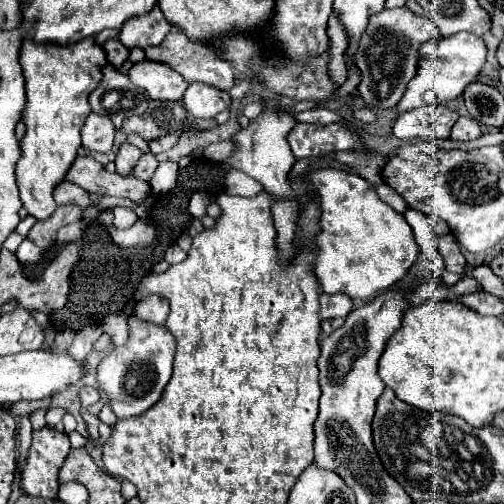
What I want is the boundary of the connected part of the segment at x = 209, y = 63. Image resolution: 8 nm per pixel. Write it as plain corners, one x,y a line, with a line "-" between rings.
173,29
173,31
165,37
165,41
163,41
161,45
157,45
157,47
147,47
147,49
145,49
145,57
147,57
149,61
159,61
159,63
165,63
165,65
169,65
171,69
179,71
179,73
187,79
187,83
201,81
201,83
213,85
213,87
217,87
217,89
229,91
229,89
233,87
233,81
235,81
235,71
233,71
231,63
227,63
225,59
219,59
219,55
217,55
213,49
209,49
209,47
203,45
203,43
191,41
185,33
181,33
181,31
177,31
177,29

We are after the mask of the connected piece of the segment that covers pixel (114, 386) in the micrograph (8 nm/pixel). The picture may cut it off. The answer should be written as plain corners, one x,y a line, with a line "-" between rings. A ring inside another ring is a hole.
131,315
127,323
129,323
127,343
115,347
97,365
99,389
109,397
117,417
141,415
161,399
161,393
171,379
175,357
175,337
165,325
143,321
137,315

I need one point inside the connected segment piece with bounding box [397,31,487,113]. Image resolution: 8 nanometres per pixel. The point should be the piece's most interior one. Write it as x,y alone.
448,64

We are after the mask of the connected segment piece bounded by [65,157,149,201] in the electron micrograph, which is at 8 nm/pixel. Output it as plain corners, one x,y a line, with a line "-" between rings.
77,157
65,179
83,187
89,193
125,197
131,201
143,199
149,191
147,181
135,177
121,177
117,173
107,173
105,167
97,163
93,157

